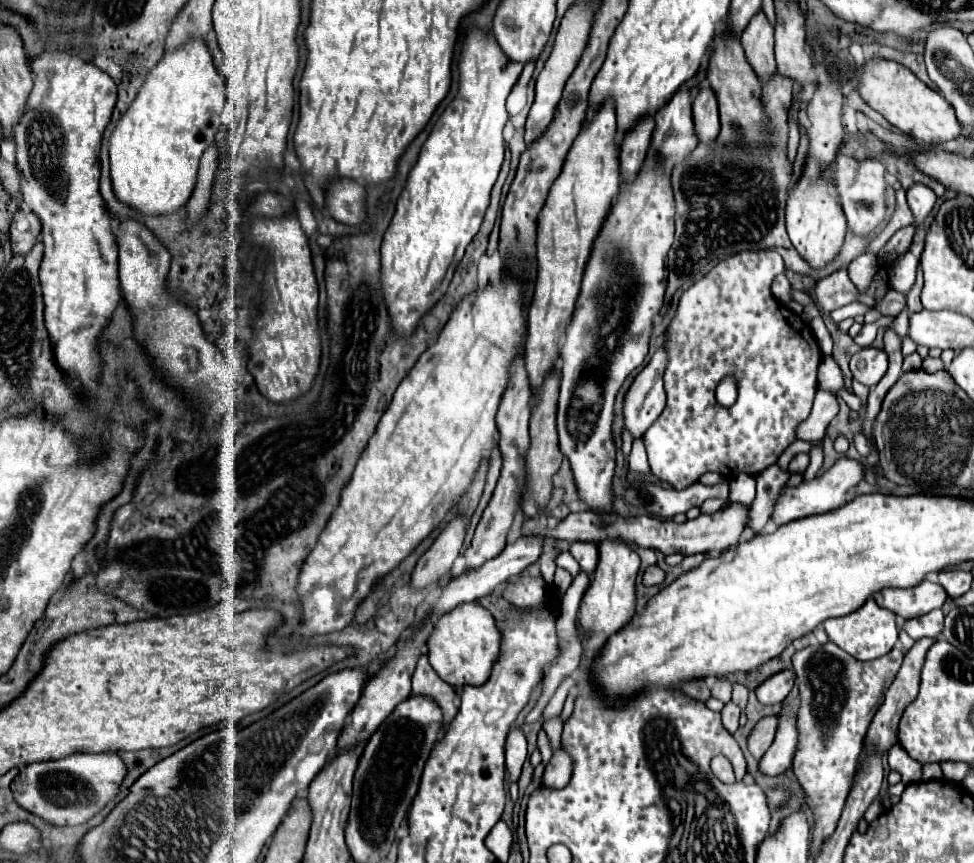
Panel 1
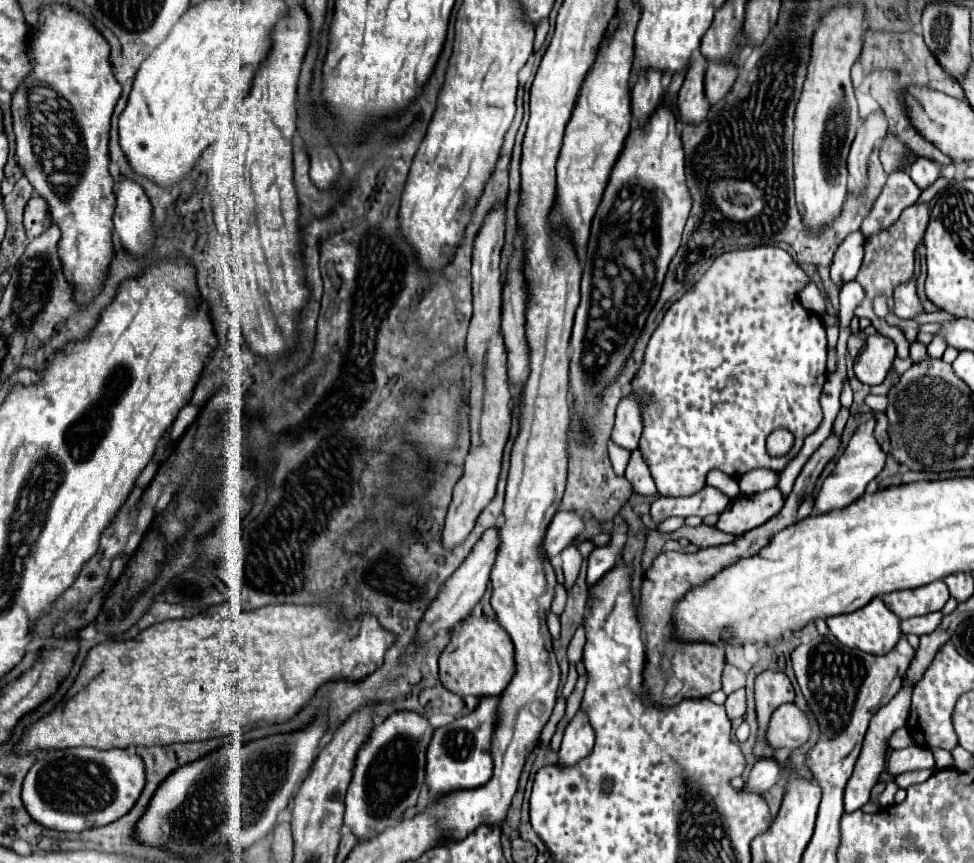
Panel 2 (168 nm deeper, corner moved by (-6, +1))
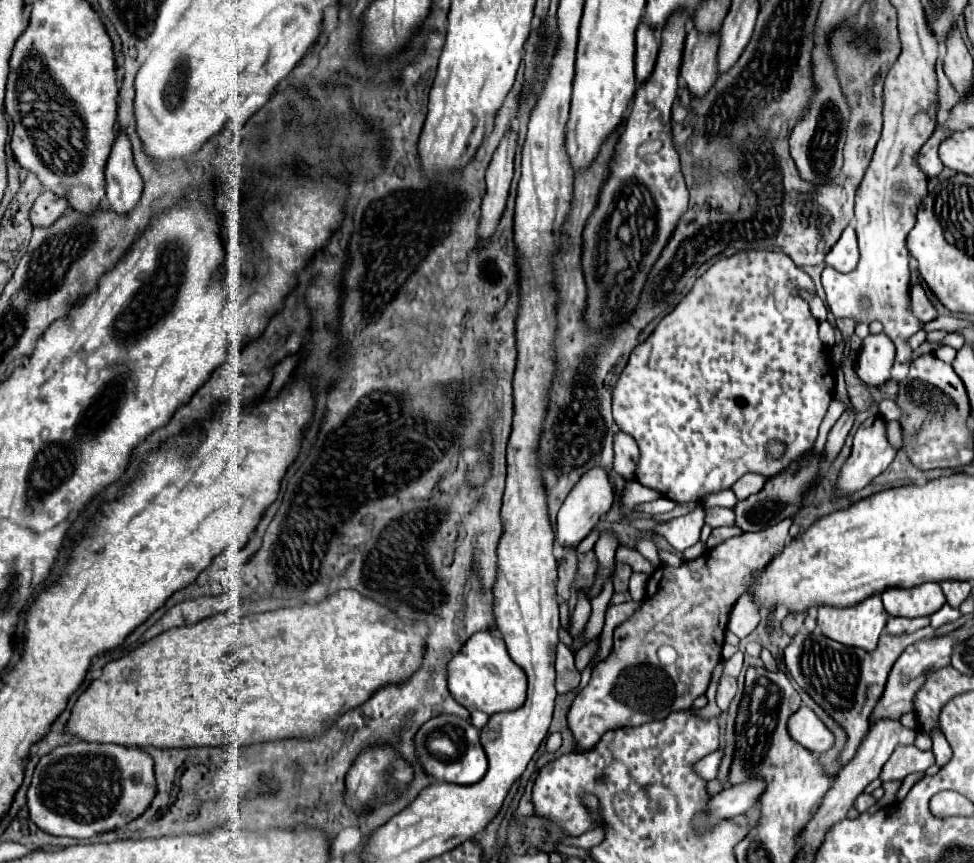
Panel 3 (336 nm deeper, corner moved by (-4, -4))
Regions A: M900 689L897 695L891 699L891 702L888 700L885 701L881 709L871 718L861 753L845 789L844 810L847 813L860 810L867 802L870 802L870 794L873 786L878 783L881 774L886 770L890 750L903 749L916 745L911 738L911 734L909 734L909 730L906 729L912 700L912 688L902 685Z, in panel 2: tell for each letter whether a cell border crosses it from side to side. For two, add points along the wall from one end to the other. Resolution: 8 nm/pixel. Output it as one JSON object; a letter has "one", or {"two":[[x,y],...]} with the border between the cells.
{"A":{"two":[[905,726],[898,727],[890,735],[888,739],[888,747],[890,749]]}}

